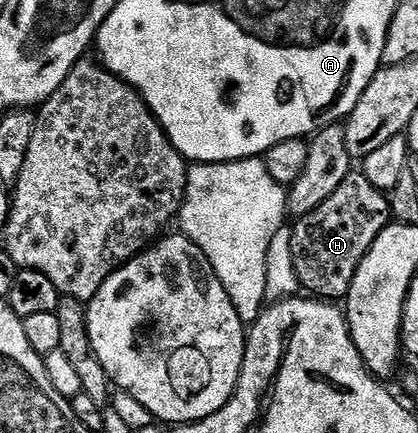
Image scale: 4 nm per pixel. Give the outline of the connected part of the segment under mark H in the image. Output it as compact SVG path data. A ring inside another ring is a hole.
M362 171L352 172L322 207L295 222L292 254L301 286L320 299L347 298L362 259L366 259L380 232L389 225L391 213L389 194L374 187Z

